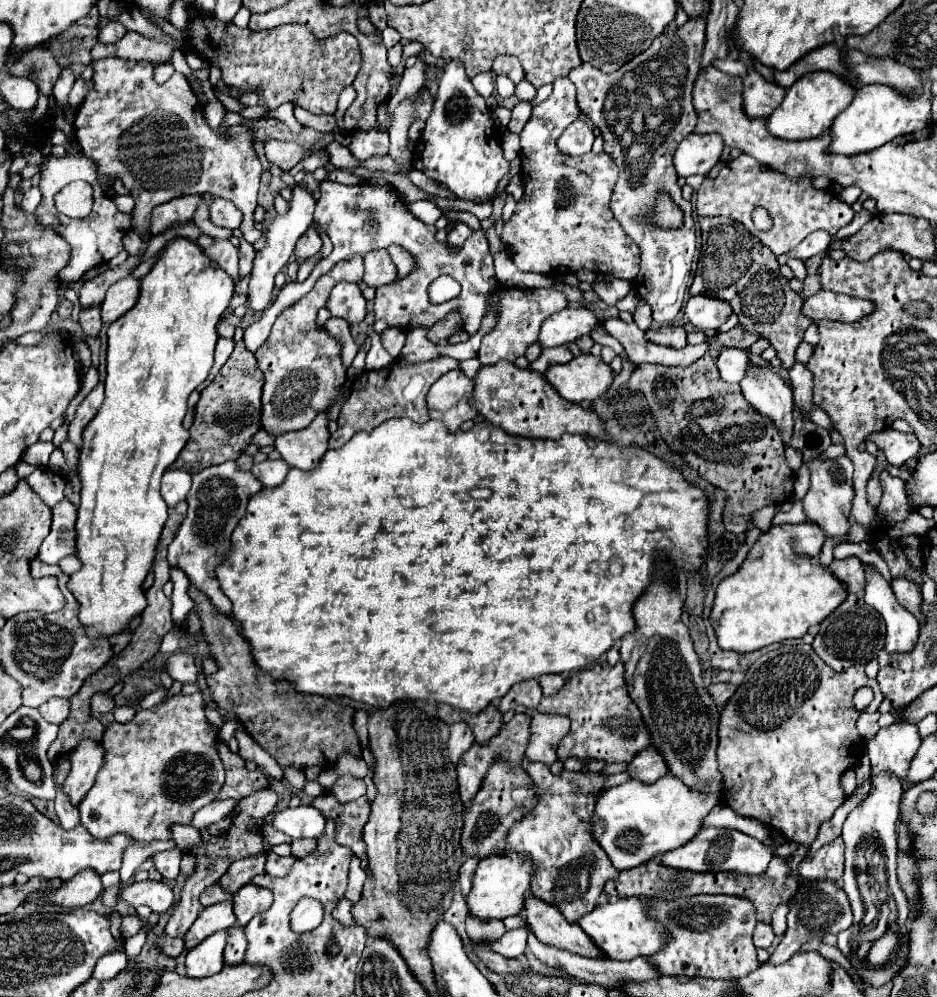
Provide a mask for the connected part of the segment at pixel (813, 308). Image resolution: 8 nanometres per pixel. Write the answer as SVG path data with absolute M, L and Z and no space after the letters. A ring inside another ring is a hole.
M819 290L811 298L803 302L803 314L813 322L819 320L841 320L841 322L855 322L873 312L873 302L851 298L845 294L825 292Z

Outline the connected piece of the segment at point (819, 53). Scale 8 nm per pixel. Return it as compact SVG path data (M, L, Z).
M835 42L825 44L817 50L811 50L809 54L805 54L801 60L797 60L787 70L773 70L773 76L775 76L775 82L779 86L789 88L797 78L801 78L803 74L813 72L813 70L829 70L829 72L837 72L837 74L849 78L843 72L845 68L843 68L843 62L841 62L841 52L839 52L839 46Z

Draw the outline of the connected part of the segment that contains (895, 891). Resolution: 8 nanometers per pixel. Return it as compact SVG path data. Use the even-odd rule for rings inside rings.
M883 772L883 776L873 776L871 782L873 782L873 786L871 786L871 792L867 794L867 798L847 816L847 820L843 824L843 842L845 842L843 892L849 896L855 922L863 920L869 904L877 906L879 912L883 910L881 906L891 906L889 910L893 910L893 914L897 914L899 926L905 932L907 930L905 924L907 924L911 908L907 904L907 896L903 896L903 892L901 892L903 888L899 888L897 877L897 821L899 820L899 800L903 794L903 786L901 786L901 780L895 780L895 776L887 776L887 772Z

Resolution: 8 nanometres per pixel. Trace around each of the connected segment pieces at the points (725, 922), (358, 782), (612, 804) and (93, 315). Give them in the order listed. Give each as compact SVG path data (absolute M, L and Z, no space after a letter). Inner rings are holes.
M689 896L675 900L653 900L645 898L651 904L651 916L661 920L671 930L669 944L651 956L657 970L665 976L705 976L705 978L739 978L747 976L759 966L757 952L753 946L753 930L757 924L755 906L741 896Z
M345 774L345 776L337 778L331 792L335 792L335 798L339 802L351 802L351 800L357 800L357 798L365 796L367 784L365 784L363 778L355 778L351 774Z
M663 776L655 784L629 780L601 792L593 818L593 838L611 858L617 870L641 866L663 852L675 850L691 840L701 828L703 818L721 802L721 796L689 790L677 776Z
M99 308L81 310L81 314L79 314L79 326L81 326L81 330L83 330L83 336L97 336L99 330L101 330Z

